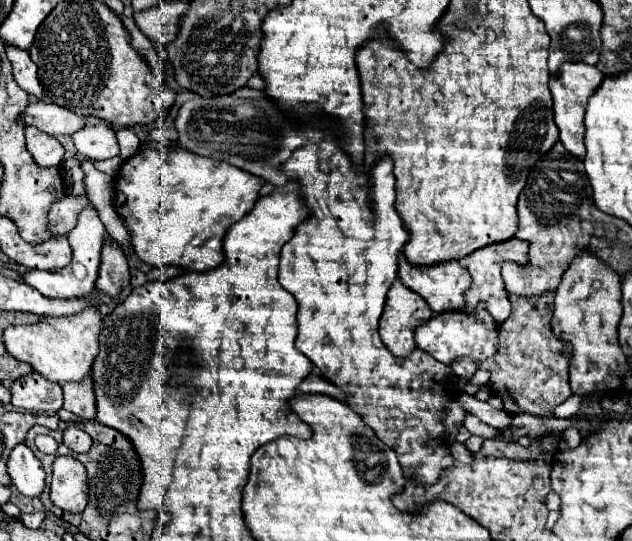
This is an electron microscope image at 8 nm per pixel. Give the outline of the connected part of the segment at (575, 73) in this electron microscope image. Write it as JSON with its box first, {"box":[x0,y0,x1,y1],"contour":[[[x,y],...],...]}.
{"box":[550,62,602,158],"contour":[[[564,62],[560,66],[558,74],[552,74],[550,78],[550,92],[554,98],[554,122],[560,130],[560,142],[564,148],[584,158],[584,112],[586,112],[586,100],[594,94],[594,88],[602,82],[602,72],[596,66],[584,64],[584,62]]]}

